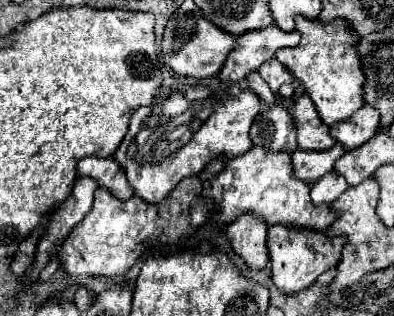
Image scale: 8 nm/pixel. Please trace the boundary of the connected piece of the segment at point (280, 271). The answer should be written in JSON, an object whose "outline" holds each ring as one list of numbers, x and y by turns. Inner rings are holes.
{"outline":[[269,228,267,248,271,260,271,280,283,294,295,294,311,286,323,272,341,262,345,236,327,238,325,232,287,232,287,228]]}

